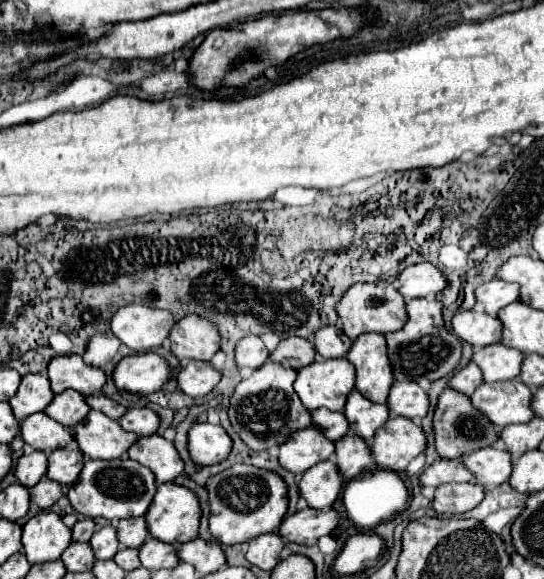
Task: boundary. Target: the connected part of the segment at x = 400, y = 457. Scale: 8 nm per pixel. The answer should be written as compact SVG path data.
M391 417L371 443L371 453L381 469L403 471L411 459L427 449L427 435L421 425L405 417Z

